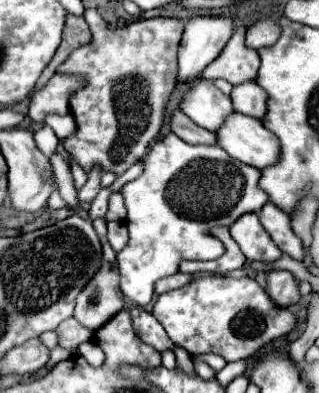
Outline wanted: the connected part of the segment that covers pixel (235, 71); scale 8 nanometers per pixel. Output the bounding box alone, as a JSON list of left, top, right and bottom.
[202,25,260,85]

